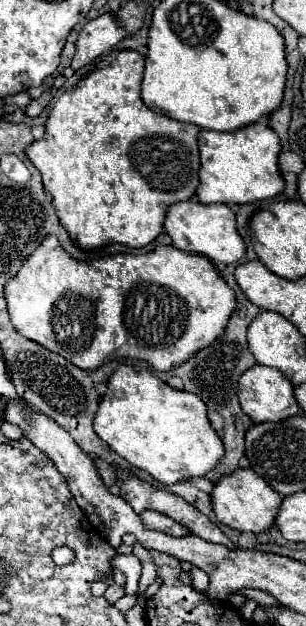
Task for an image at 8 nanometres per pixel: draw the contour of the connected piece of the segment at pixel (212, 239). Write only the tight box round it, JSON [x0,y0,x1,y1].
[164,200,246,264]

